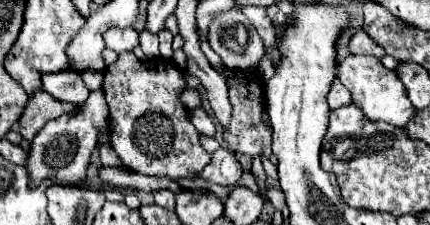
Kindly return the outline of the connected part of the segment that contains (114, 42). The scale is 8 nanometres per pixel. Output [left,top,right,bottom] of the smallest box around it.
[104,27,138,53]

